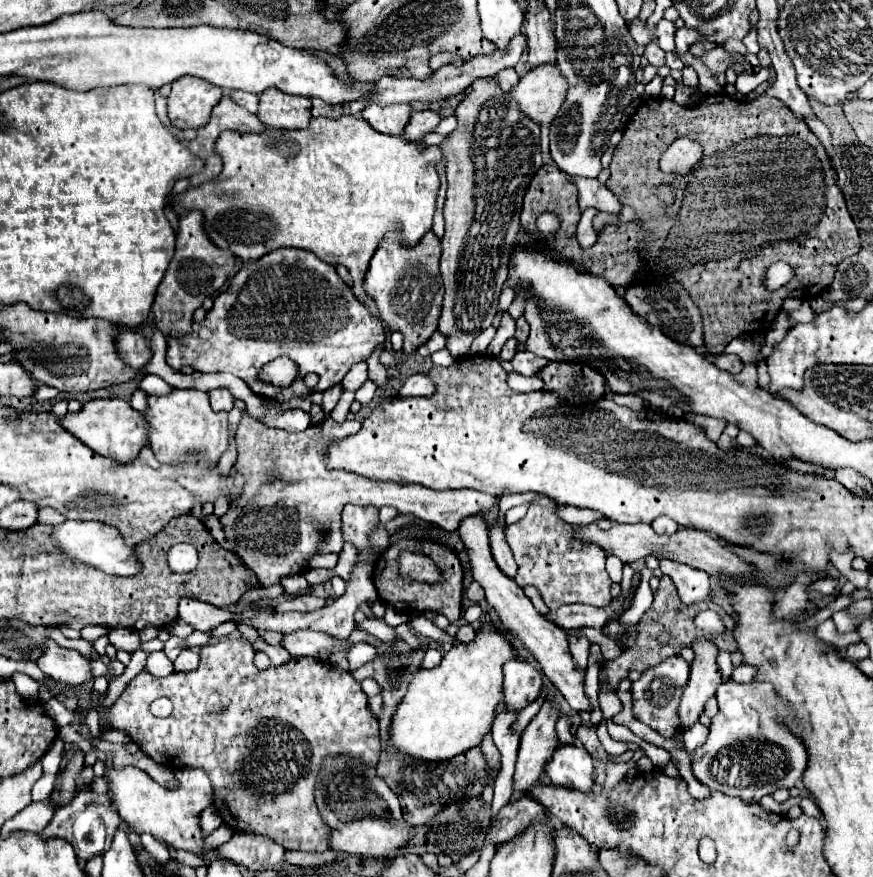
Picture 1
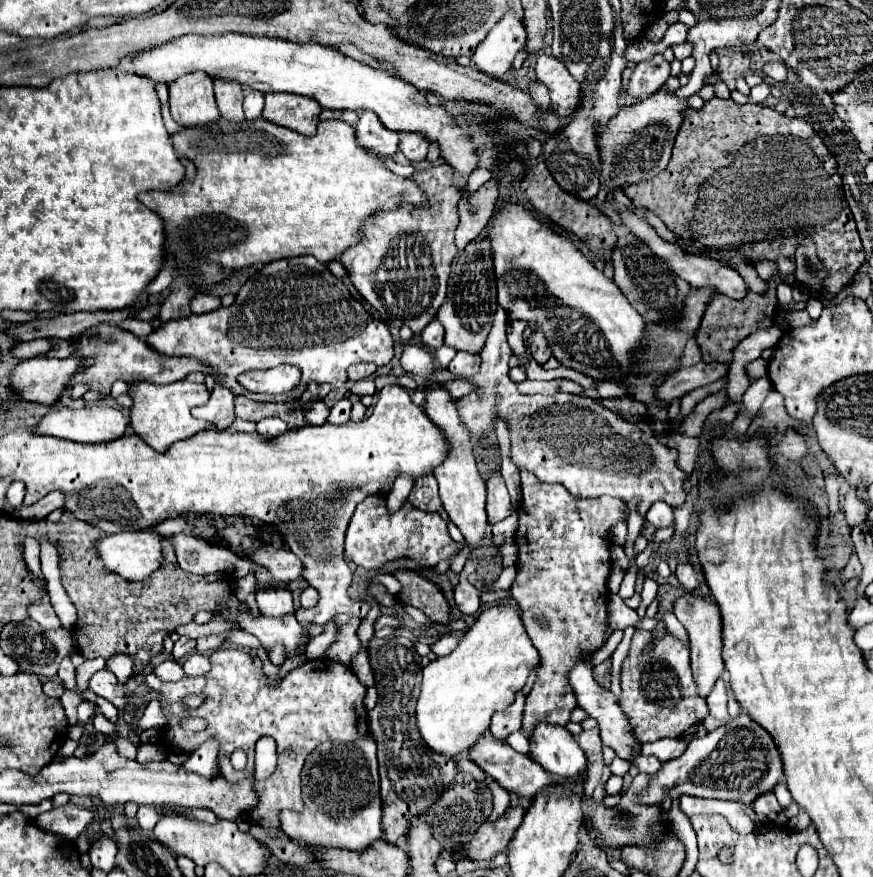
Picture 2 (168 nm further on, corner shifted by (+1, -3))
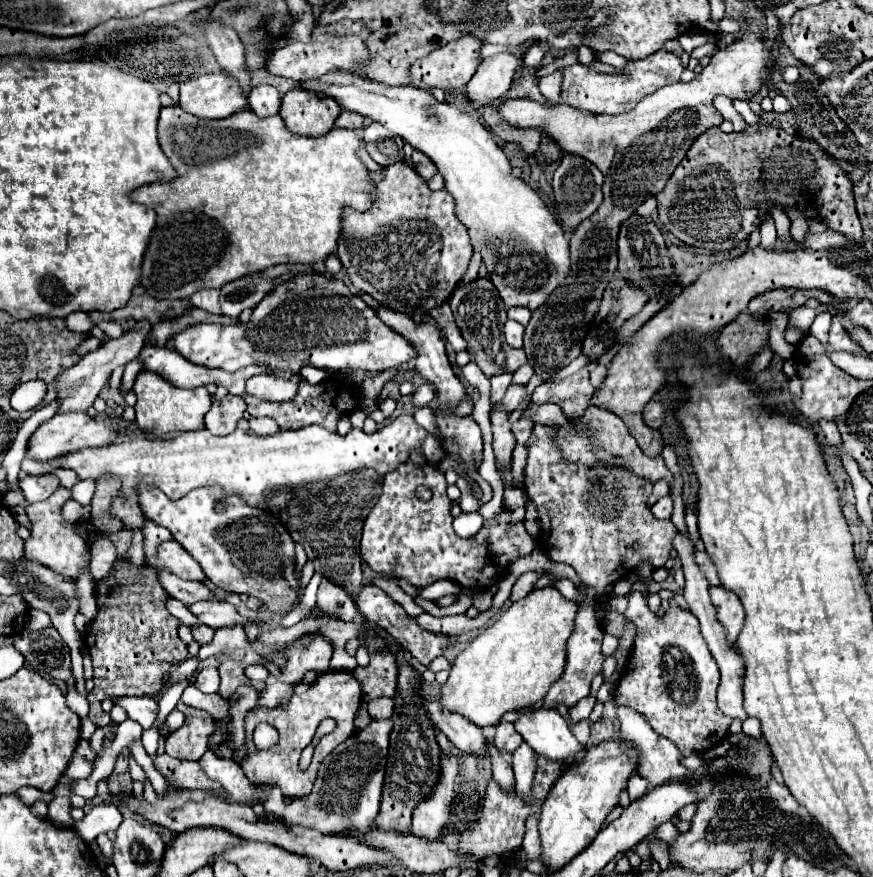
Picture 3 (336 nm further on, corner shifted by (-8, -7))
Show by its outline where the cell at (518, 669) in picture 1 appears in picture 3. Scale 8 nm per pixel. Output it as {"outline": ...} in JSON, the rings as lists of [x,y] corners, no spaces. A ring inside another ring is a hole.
{"outline":[[[500,722],[500,724],[496,726],[494,746],[496,746],[500,752],[512,754],[522,742],[524,742],[524,740],[522,740],[522,736],[514,730],[514,724],[512,724],[512,722]]]}

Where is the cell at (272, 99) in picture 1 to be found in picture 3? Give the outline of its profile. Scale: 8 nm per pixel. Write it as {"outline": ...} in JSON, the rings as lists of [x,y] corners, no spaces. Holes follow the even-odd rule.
{"outline":[[[304,88],[290,90],[280,108],[280,116],[288,130],[302,136],[324,136],[332,130],[342,108],[332,96],[316,94]]]}

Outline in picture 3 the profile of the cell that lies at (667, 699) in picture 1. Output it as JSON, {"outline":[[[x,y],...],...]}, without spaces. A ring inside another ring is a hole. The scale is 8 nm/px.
{"outline":[[[630,590],[624,614],[636,624],[638,634],[632,658],[616,684],[614,702],[642,714],[652,730],[674,742],[684,756],[716,746],[728,736],[732,718],[724,716],[716,706],[720,672],[704,644],[696,616],[674,604],[660,618],[648,608],[646,594],[640,590]]]}

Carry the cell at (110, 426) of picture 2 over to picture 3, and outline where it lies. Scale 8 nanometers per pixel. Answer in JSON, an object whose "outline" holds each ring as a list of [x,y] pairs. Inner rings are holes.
{"outline":[[[72,412],[72,414],[56,414],[54,418],[42,422],[36,432],[28,440],[28,450],[34,460],[38,462],[50,462],[60,456],[78,452],[82,448],[96,448],[96,446],[108,446],[116,440],[114,422],[110,418],[90,418],[84,412]]]}

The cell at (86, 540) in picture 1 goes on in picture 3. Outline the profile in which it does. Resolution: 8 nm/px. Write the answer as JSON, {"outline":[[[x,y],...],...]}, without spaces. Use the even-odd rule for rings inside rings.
{"outline":[[[174,540],[160,544],[158,548],[158,556],[160,560],[166,564],[166,568],[170,572],[174,572],[176,576],[184,578],[184,580],[206,580],[204,570],[200,568],[200,564]]]}

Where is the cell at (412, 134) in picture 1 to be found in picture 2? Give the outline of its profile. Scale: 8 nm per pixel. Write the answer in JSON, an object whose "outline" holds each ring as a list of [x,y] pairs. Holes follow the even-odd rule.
{"outline":[[[401,132],[399,136],[399,150],[413,162],[421,162],[427,156],[429,142],[419,132]]]}

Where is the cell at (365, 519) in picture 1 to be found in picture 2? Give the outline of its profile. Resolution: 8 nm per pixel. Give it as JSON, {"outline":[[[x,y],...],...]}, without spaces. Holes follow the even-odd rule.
{"outline":[[[373,494],[367,496],[355,510],[347,534],[345,534],[345,558],[351,560],[355,566],[367,570],[379,570],[385,562],[409,556],[415,558],[421,566],[435,566],[441,560],[447,560],[455,554],[457,542],[447,532],[447,524],[439,514],[433,512],[419,512],[411,508],[411,504],[403,504],[403,508],[395,514],[387,512],[385,496]]]}

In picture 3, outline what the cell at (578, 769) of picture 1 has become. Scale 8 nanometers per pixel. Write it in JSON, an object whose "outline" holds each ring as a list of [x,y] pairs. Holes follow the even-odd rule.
{"outline":[[[526,708],[514,722],[516,732],[532,746],[534,752],[550,760],[576,758],[582,754],[578,740],[570,732],[566,720],[554,708]]]}

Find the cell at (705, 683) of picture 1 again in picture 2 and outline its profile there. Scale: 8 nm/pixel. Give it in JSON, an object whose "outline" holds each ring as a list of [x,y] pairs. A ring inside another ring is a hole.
{"outline":[[[683,596],[675,602],[673,608],[677,620],[685,626],[689,634],[689,650],[691,650],[691,670],[693,680],[697,684],[699,698],[707,698],[707,694],[713,690],[717,678],[723,674],[723,658],[721,658],[721,616],[719,606],[713,600],[705,600],[701,596]]]}

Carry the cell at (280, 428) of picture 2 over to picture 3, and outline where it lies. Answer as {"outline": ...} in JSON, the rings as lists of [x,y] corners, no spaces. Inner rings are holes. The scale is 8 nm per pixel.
{"outline":[[[252,418],[250,430],[254,430],[260,436],[268,436],[268,434],[276,434],[280,428],[272,418]]]}

